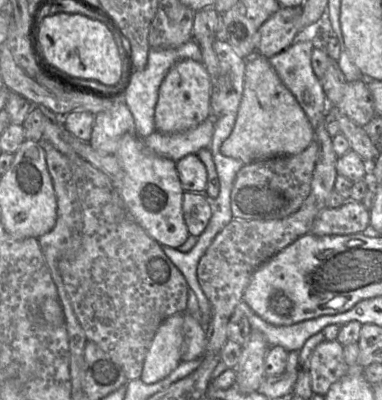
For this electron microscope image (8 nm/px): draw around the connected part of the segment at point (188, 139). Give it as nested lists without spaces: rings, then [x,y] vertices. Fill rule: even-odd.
[[[208,117],[199,125],[177,133],[155,131],[142,138],[145,145],[154,153],[175,162],[188,154],[197,154],[202,148],[208,148],[214,132],[214,117]]]

